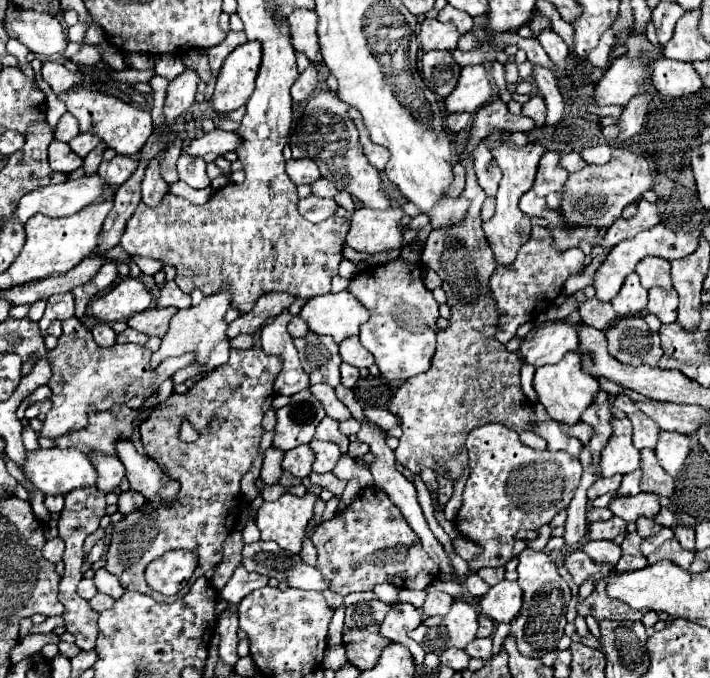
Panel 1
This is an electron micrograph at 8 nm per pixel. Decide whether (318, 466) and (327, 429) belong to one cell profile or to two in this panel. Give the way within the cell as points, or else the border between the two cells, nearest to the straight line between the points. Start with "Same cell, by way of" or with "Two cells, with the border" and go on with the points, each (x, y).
Two cells, with the border (315, 439), (337, 444), (338, 448), (340, 449), (341, 455)

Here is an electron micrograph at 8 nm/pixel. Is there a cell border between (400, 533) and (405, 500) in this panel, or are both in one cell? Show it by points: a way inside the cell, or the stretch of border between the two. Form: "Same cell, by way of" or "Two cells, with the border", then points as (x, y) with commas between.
Two cells, with the border (373, 485), (388, 494), (388, 498), (400, 509), (401, 515), (408, 521), (409, 527), (420, 538), (424, 550), (438, 565), (440, 571), (439, 579)

